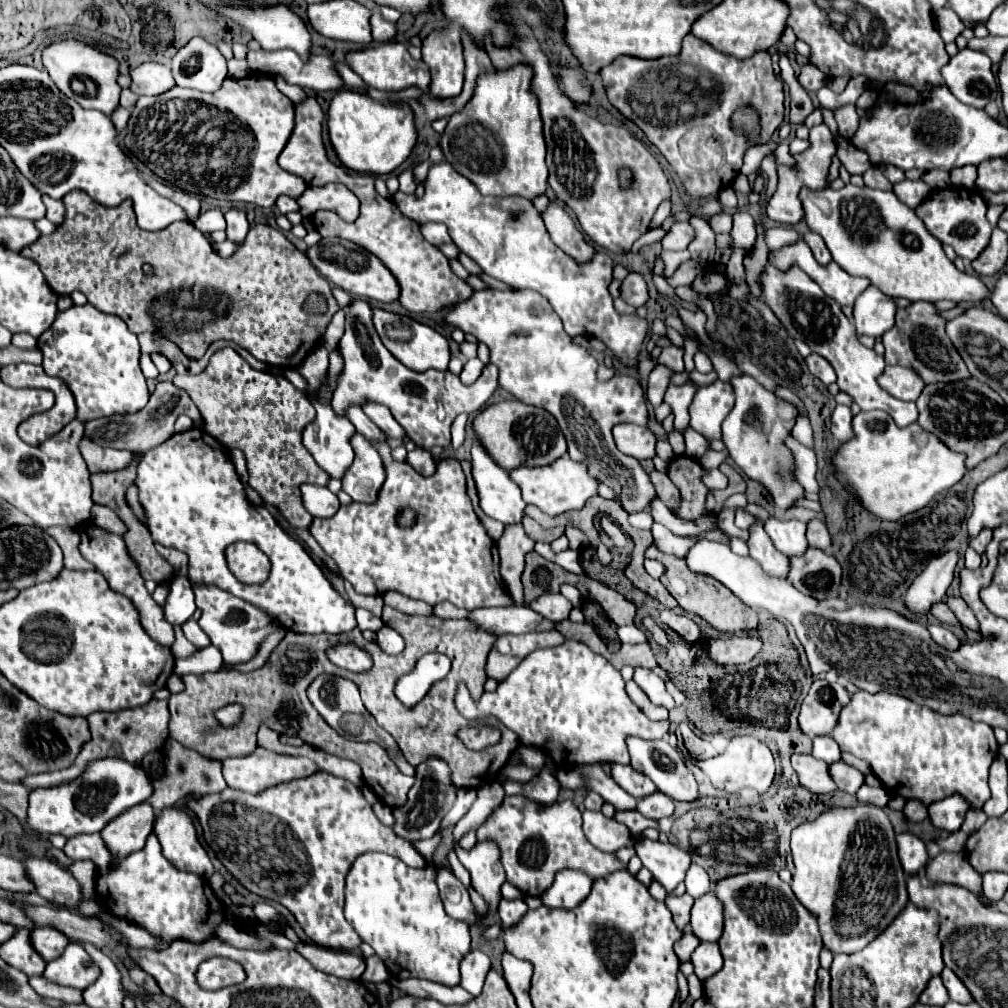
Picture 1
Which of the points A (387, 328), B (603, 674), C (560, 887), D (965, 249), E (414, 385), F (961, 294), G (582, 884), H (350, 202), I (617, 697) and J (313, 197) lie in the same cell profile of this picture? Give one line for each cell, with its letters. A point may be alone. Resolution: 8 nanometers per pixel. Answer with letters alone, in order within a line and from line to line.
A
B I
C G
D
E
F
H J

